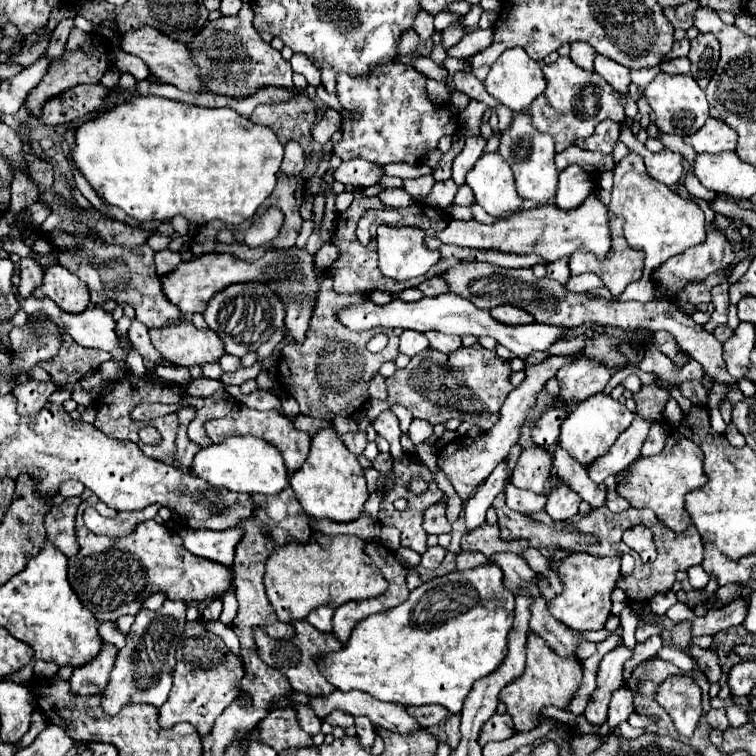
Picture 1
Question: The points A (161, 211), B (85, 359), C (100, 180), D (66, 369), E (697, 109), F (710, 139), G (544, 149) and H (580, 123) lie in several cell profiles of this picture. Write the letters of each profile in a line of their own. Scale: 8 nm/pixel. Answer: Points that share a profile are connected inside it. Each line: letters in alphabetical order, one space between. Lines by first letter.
A C
B D
E
F
G
H

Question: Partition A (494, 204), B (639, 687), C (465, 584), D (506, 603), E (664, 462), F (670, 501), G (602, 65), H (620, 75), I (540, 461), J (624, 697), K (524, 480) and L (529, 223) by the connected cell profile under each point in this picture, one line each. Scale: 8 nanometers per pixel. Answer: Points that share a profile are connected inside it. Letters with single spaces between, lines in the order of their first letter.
A
B
C D
E F
G H
I K
J
L

